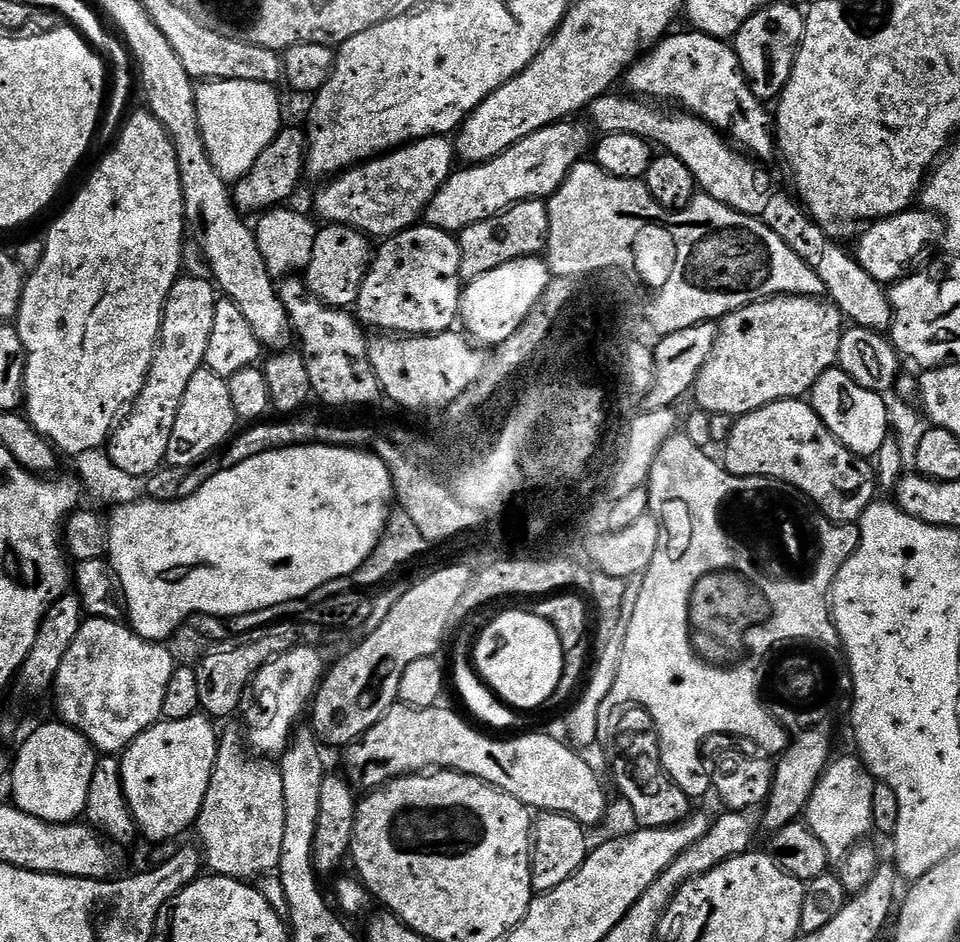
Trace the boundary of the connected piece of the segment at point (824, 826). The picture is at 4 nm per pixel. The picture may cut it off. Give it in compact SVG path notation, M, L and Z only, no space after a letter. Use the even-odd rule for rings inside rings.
M837 755L820 775L820 781L814 786L814 792L810 794L802 817L803 823L808 825L814 838L818 838L822 846L826 846L826 854L832 862L843 860L853 846L867 841L868 835L873 835L874 786L878 783L859 755L839 756Z

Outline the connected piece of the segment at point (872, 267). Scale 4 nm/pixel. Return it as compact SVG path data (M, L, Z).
M920 206L888 216L885 220L873 220L865 228L868 229L861 234L860 241L854 247L855 258L870 278L885 286L891 286L909 275L921 263L919 260L923 258L924 251L938 240L936 213Z

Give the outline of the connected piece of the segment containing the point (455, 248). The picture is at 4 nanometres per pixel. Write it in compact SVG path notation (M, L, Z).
M427 222L419 226L413 226L400 232L396 236L387 237L384 244L375 249L372 263L368 266L368 272L364 276L364 281L360 287L360 293L354 305L354 315L365 329L377 328L375 331L380 334L399 334L402 336L437 336L440 332L449 331L457 323L460 314L460 294L462 291L462 281L460 278L460 242L453 233L444 232L440 228L432 228Z

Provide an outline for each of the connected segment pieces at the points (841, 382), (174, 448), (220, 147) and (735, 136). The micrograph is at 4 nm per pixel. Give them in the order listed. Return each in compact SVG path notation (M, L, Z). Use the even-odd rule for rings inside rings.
M838 366L830 367L820 375L816 385L812 387L810 403L814 411L822 418L822 422L826 427L828 427L849 450L855 452L858 456L865 458L875 457L879 447L882 446L890 436L888 400L879 392L871 392L862 386L858 386L858 382L854 382L854 378L847 376Z
M199 368L190 378L190 383L186 386L186 394L182 394L182 402L178 406L178 418L174 418L174 430L170 434L170 446L166 457L167 467L187 470L201 463L203 456L208 456L219 444L224 444L228 440L228 435L235 430L238 425L238 417L234 410L234 405L230 402L230 390L225 377L211 372L209 368Z
M210 80L196 89L196 109L202 142L216 173L224 180L240 180L258 162L262 150L279 134L280 96L271 84Z
M687 31L680 32L677 36L665 35L663 40L651 45L628 69L627 91L637 97L651 98L656 102L675 102L683 111L692 112L707 124L714 125L718 131L726 134L733 145L739 146L757 161L768 162L768 159L772 155L775 157L778 152L774 116L769 109L768 112L764 109L767 108L765 101L756 97L754 90L750 90L748 80L744 77L744 71L736 57L735 47L731 43L708 36L705 32Z

